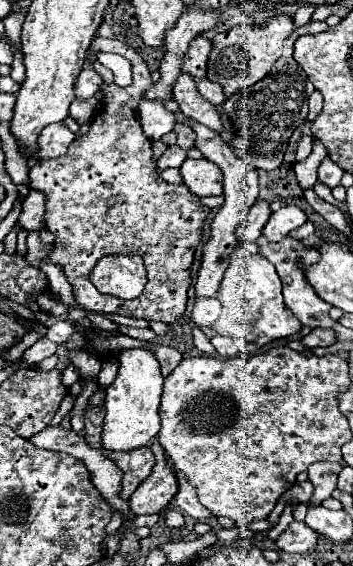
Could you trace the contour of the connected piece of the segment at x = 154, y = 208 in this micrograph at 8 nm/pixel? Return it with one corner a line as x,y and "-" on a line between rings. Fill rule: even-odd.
95,37
93,45
87,51
87,59
95,59
97,51
115,51
119,55
125,55
133,63
133,83
131,87
125,87
125,89
117,89
115,85
103,83
101,89
105,91
105,99
101,103
97,117
93,119
91,131
75,137
75,141
69,145
69,153
57,159
41,159
29,169
29,187
45,195
45,225
49,231
57,235
55,249
47,259
63,267
67,279
73,285
75,301
85,309
117,313
117,315
145,319
145,321
163,321
173,325
183,317
187,307
193,255
195,255
195,247
203,239
203,225
211,209
205,207
201,199
195,197
183,183
181,185
165,183
153,163
151,141
147,139
147,135
143,135
143,129
135,117
139,95
151,87
151,71
147,69
141,55
125,43
115,39
105,39
105,37
-
113,253
125,253
125,255
139,253
143,257
149,283
137,299
121,300
103,295
93,285
87,285
87,273
95,267
97,259

